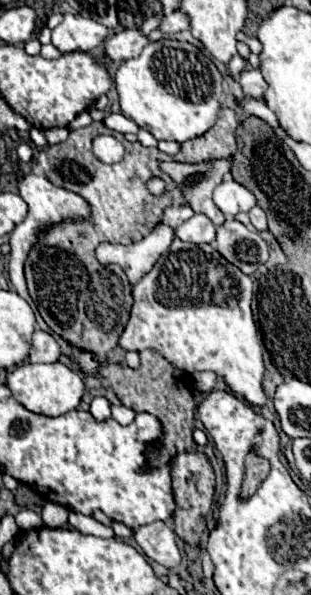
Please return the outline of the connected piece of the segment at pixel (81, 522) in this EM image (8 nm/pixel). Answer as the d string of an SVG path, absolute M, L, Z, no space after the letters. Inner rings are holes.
M70 512L70 526L82 534L92 534L92 536L100 536L100 538L114 538L112 528L96 522L94 518L88 518L84 514L72 514Z

